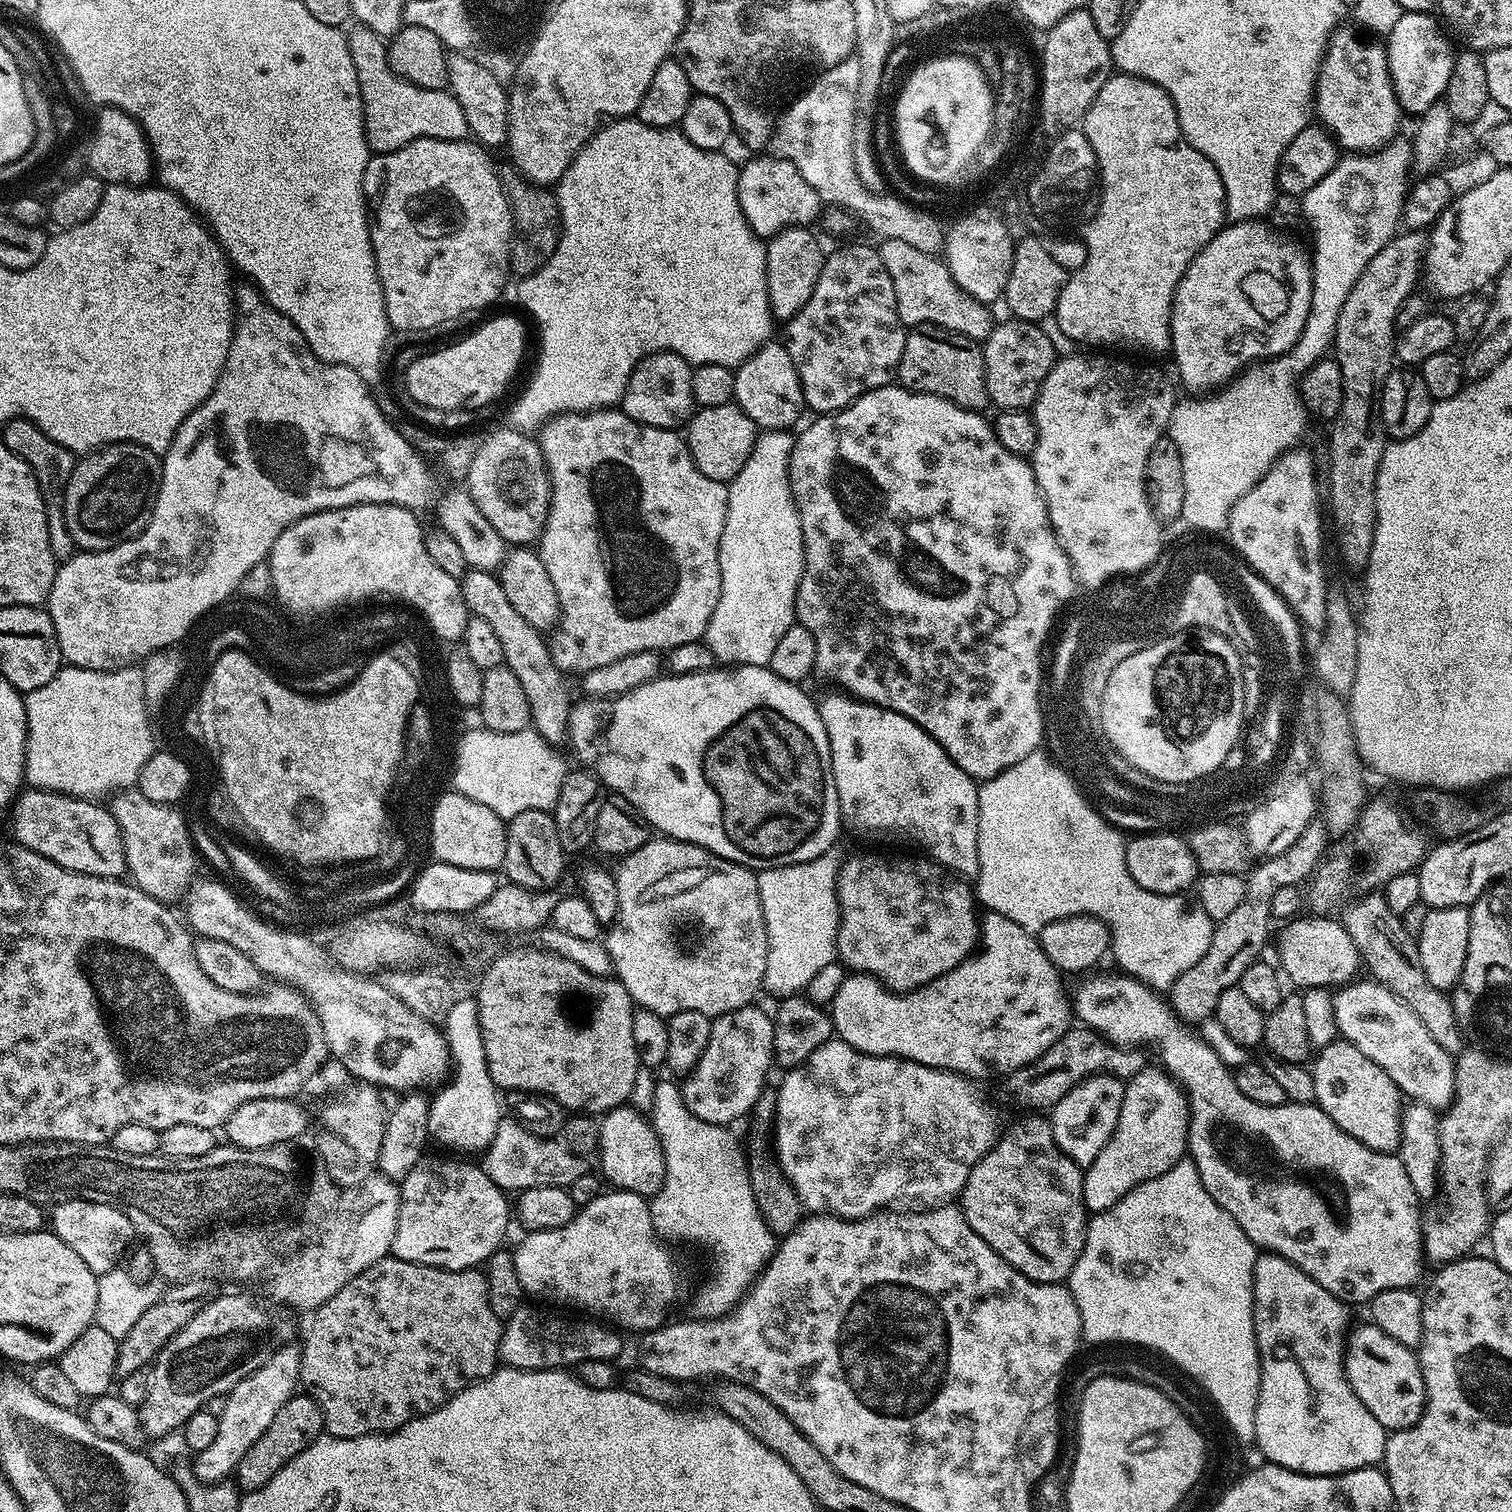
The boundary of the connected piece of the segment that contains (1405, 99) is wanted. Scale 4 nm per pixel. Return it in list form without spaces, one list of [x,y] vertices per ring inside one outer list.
[[[1403,12],[1394,29],[1388,32],[1384,44],[1387,66],[1403,113],[1419,116],[1443,97],[1456,61],[1455,47],[1449,41],[1441,21],[1429,12]]]

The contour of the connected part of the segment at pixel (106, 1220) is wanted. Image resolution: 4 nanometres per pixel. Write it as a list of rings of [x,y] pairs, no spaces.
[[[61,1200],[51,1209],[50,1228],[56,1233],[90,1270],[97,1274],[109,1272],[121,1263],[120,1255],[129,1251],[128,1243],[134,1240],[134,1229],[130,1218],[114,1206],[85,1200]]]

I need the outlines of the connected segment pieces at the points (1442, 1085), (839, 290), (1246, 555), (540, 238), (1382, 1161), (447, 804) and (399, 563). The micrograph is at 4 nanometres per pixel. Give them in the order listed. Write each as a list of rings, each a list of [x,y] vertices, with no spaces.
[[[1360,978],[1343,985],[1333,995],[1332,1005],[1337,1033],[1358,1046],[1374,1066],[1386,1070],[1409,1101],[1437,1110],[1451,1104],[1456,1069],[1453,1053],[1442,1050],[1442,1046],[1434,1042],[1418,1014],[1414,1014],[1414,1010],[1410,1010],[1410,1006],[1401,1002],[1389,988],[1371,978]]]
[[[850,244],[834,253],[830,252],[825,255],[822,274],[818,274],[818,286],[814,286],[814,294],[810,294],[810,302],[806,302],[806,306],[802,306],[802,310],[798,310],[798,314],[794,314],[794,318],[787,321],[785,328],[788,329],[784,332],[782,343],[788,349],[792,361],[796,363],[798,378],[802,382],[804,403],[811,411],[813,408],[813,413],[839,412],[847,404],[853,404],[862,394],[866,394],[870,390],[884,388],[887,384],[891,384],[897,379],[896,368],[900,365],[900,359],[902,358],[906,326],[898,318],[898,306],[894,298],[894,282],[890,282],[890,274],[886,274],[886,266],[882,266],[882,258],[879,251],[873,245],[870,247],[864,244]]]
[[[1297,446],[1291,448],[1288,452],[1283,452],[1272,463],[1272,469],[1246,494],[1242,494],[1242,498],[1238,498],[1238,502],[1234,502],[1234,506],[1228,515],[1228,527],[1226,529],[1226,536],[1232,539],[1230,544],[1235,554],[1251,567],[1257,575],[1263,578],[1285,600],[1291,609],[1295,609],[1300,623],[1308,630],[1313,630],[1313,628],[1316,628],[1315,630],[1323,629],[1326,622],[1326,598],[1328,597],[1328,589],[1330,587],[1330,581],[1324,577],[1324,552],[1320,549],[1320,504],[1322,508],[1322,488],[1321,485],[1320,488],[1316,485],[1316,464],[1312,461],[1311,454],[1304,449],[1304,446]]]
[[[501,163],[498,171],[502,190],[512,208],[512,249],[508,266],[513,277],[532,276],[550,262],[560,241],[560,207],[556,204],[556,194],[547,187],[530,183],[511,163]]]
[[[1111,970],[1112,972],[1098,971],[1085,975],[1083,977],[1085,980],[1073,992],[1071,989],[1070,1003],[1075,1019],[1083,1027],[1091,1028],[1093,1032],[1109,1040],[1112,1044],[1116,1044],[1119,1048],[1148,1050],[1148,1047],[1152,1044],[1157,1058],[1160,1059],[1158,1061],[1159,1067],[1183,1088],[1185,1096],[1188,1098],[1187,1155],[1192,1159],[1198,1170],[1198,1178],[1202,1178],[1202,1186],[1206,1186],[1206,1194],[1210,1194],[1210,1198],[1214,1198],[1214,1202],[1218,1202],[1218,1206],[1222,1206],[1222,1210],[1226,1210],[1226,1214],[1230,1214],[1230,1218],[1234,1218],[1234,1222],[1238,1222],[1238,1226],[1242,1226],[1246,1238],[1250,1238],[1250,1242],[1256,1245],[1257,1249],[1264,1252],[1273,1252],[1276,1256],[1294,1262],[1294,1266],[1298,1266],[1303,1272],[1310,1274],[1310,1278],[1314,1278],[1314,1282],[1318,1282],[1318,1286],[1322,1286],[1322,1290],[1330,1290],[1330,1294],[1334,1294],[1349,1306],[1355,1306],[1355,1304],[1367,1305],[1375,1296],[1382,1294],[1382,1290],[1394,1290],[1395,1288],[1415,1289],[1417,1287],[1416,1283],[1419,1282],[1424,1268],[1426,1269],[1424,1229],[1422,1227],[1422,1215],[1420,1216],[1422,1201],[1420,1195],[1414,1190],[1414,1186],[1410,1186],[1410,1177],[1406,1175],[1406,1166],[1402,1166],[1399,1155],[1390,1152],[1379,1152],[1366,1147],[1362,1142],[1358,1142],[1358,1138],[1350,1138],[1350,1134],[1343,1132],[1315,1103],[1295,1104],[1285,1102],[1274,1106],[1266,1106],[1246,1098],[1246,1094],[1242,1094],[1242,1090],[1238,1090],[1238,1082],[1233,1069],[1231,1067],[1228,1069],[1224,1065],[1223,1058],[1202,1037],[1195,1036],[1192,1033],[1195,1031],[1185,1027],[1180,1017],[1172,1009],[1171,1003],[1165,997],[1163,1000],[1160,997],[1163,995],[1157,989],[1151,988],[1148,984],[1143,984],[1141,980],[1136,980],[1133,976],[1121,974],[1116,970]]]
[[[447,790],[435,797],[427,828],[427,843],[432,844],[432,852],[437,861],[450,866],[462,866],[466,870],[486,870],[496,872],[503,869],[506,858],[505,821],[494,810],[466,798],[455,790]]]
[[[359,504],[358,506],[346,506],[345,508],[335,508],[334,510],[326,510],[318,514],[310,514],[306,518],[302,518],[298,522],[294,522],[286,530],[282,530],[282,534],[278,534],[278,538],[274,542],[274,546],[270,550],[266,561],[270,570],[270,578],[272,579],[272,592],[274,600],[281,604],[286,611],[292,616],[320,616],[323,612],[336,612],[339,608],[348,610],[353,605],[354,600],[359,600],[360,597],[368,596],[369,593],[374,593],[377,590],[396,593],[411,600],[413,604],[418,604],[418,608],[423,608],[428,616],[431,616],[431,635],[437,641],[456,640],[463,641],[464,631],[468,625],[469,611],[466,602],[462,598],[462,590],[460,589],[459,579],[450,574],[446,574],[446,570],[442,570],[434,563],[434,558],[430,558],[429,551],[426,550],[426,542],[424,541],[425,529],[420,528],[420,520],[415,511],[411,508],[403,508],[397,504]]]

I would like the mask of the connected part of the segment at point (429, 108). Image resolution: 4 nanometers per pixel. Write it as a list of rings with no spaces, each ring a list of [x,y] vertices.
[[[353,25],[351,31],[347,31],[348,45],[350,46],[350,58],[354,63],[354,70],[358,79],[359,94],[362,95],[364,114],[364,129],[368,149],[375,155],[392,153],[404,145],[419,139],[428,140],[463,140],[469,135],[466,116],[459,106],[458,100],[454,99],[447,89],[426,90],[425,87],[416,87],[412,83],[400,79],[390,68],[388,49],[385,39],[374,34],[364,25]]]

